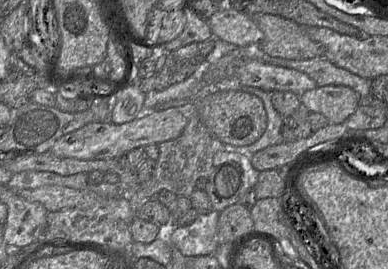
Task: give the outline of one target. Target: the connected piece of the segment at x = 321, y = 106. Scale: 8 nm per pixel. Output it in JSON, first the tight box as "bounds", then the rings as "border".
{"bounds":[301,85,360,124],"border":[[[344,85],[318,86],[301,95],[301,103],[310,112],[323,114],[329,124],[343,123],[360,105],[360,96]]]}

